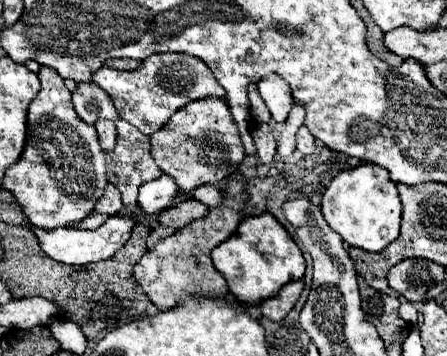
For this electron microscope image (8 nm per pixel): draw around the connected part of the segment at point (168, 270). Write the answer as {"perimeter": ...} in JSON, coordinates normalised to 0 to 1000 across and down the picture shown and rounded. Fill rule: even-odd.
{"perimeter":[[[512,511],[503,539],[508,545],[503,545],[499,579],[472,584],[459,612],[436,618],[418,629],[414,640],[405,640],[396,657],[360,674],[347,691],[347,702],[333,702],[329,719],[320,719],[306,736],[298,775],[356,871],[400,860],[418,837],[436,837],[436,831],[477,831],[477,837],[508,831],[512,820],[508,798],[499,775],[472,742],[472,702],[530,646],[539,624],[535,590],[544,584],[544,567],[553,562],[553,539],[544,528],[544,511]]]}

